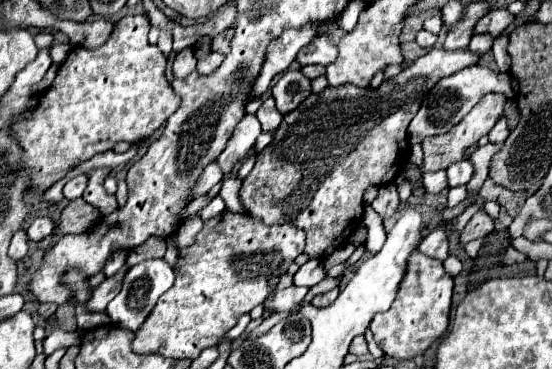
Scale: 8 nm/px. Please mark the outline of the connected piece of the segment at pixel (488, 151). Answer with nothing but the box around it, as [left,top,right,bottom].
[467,144,503,192]

